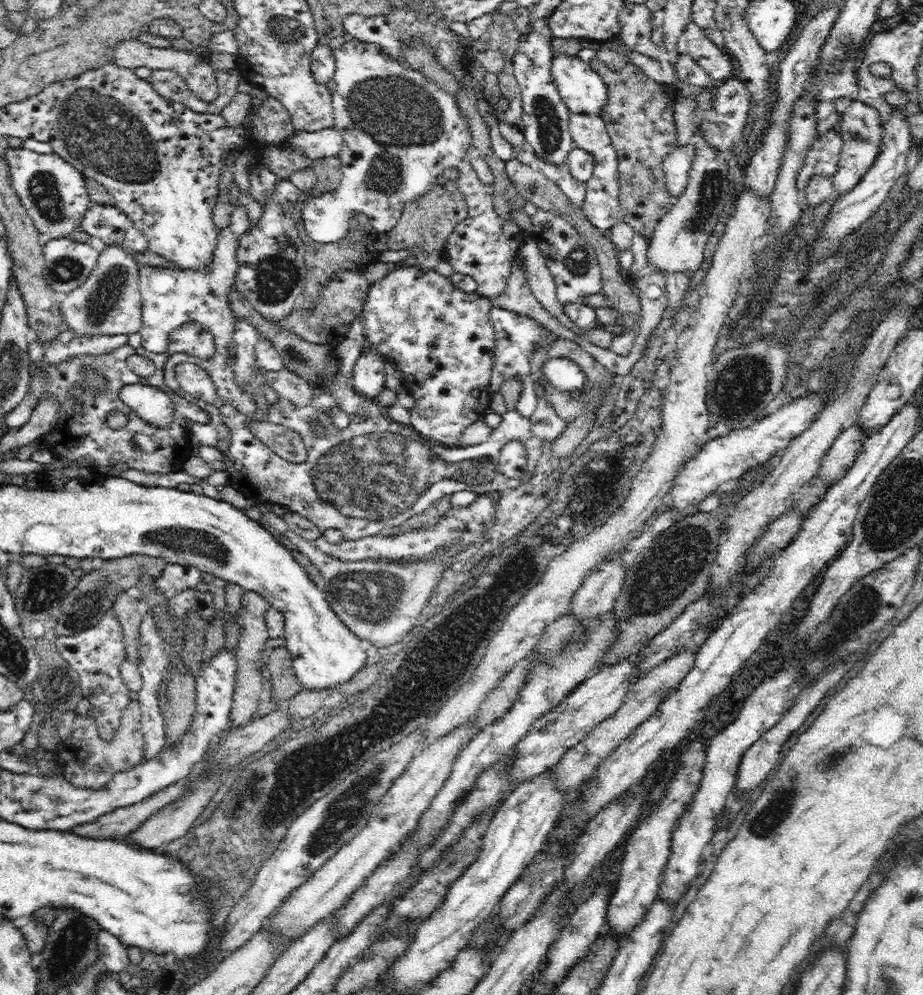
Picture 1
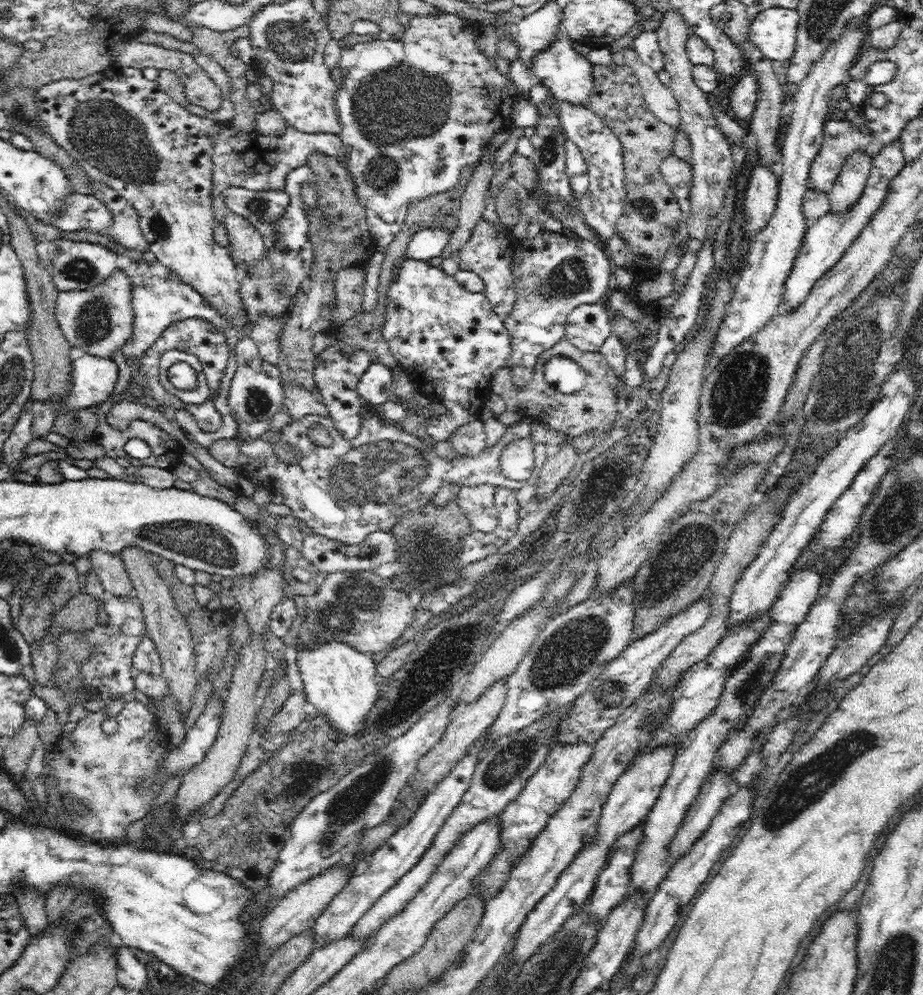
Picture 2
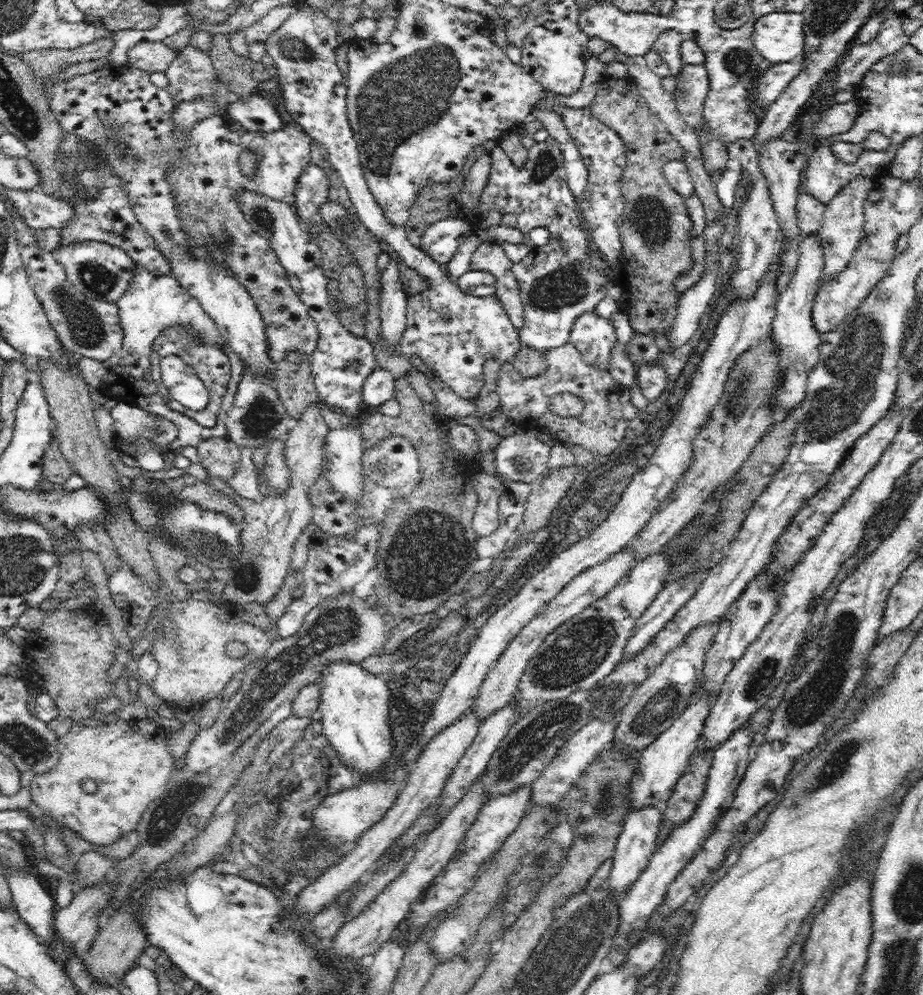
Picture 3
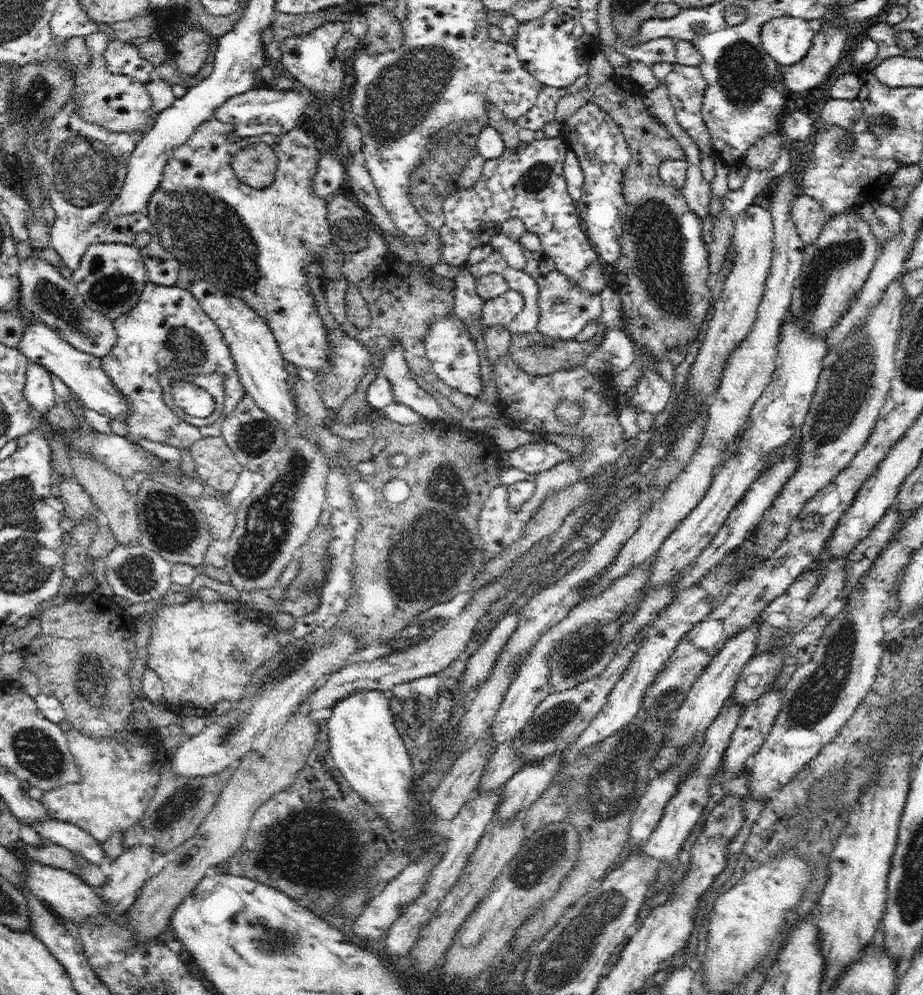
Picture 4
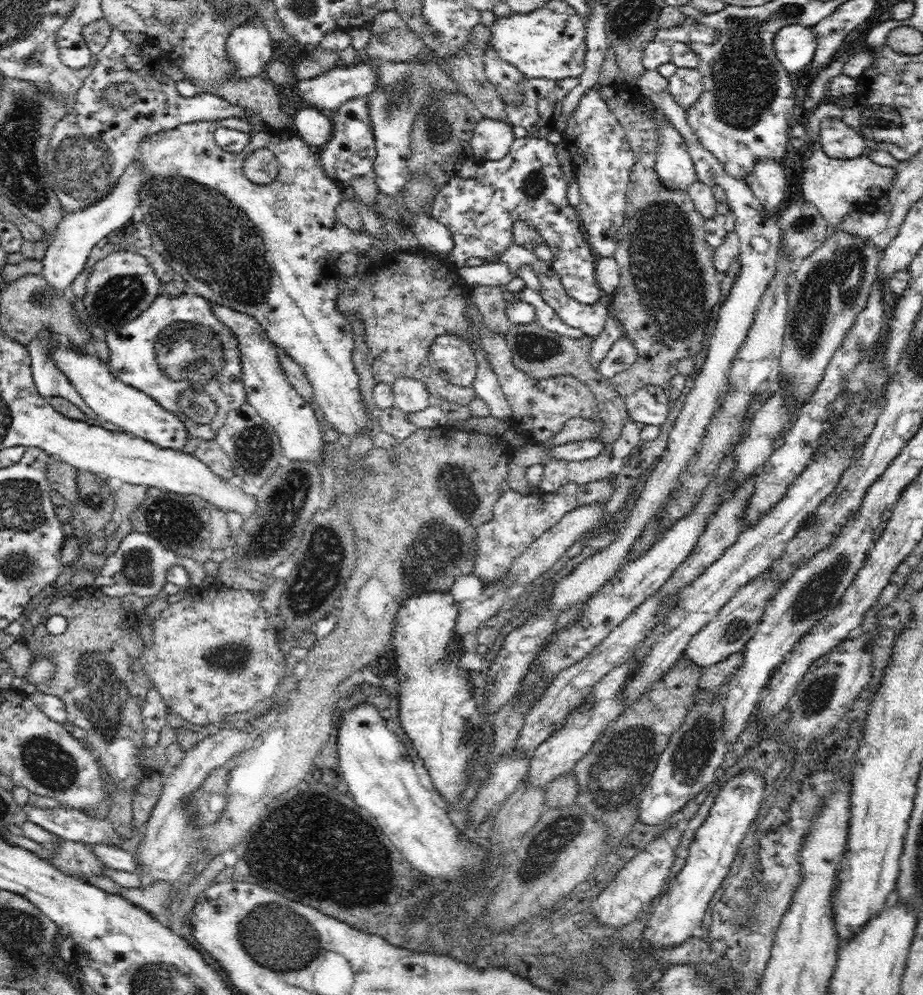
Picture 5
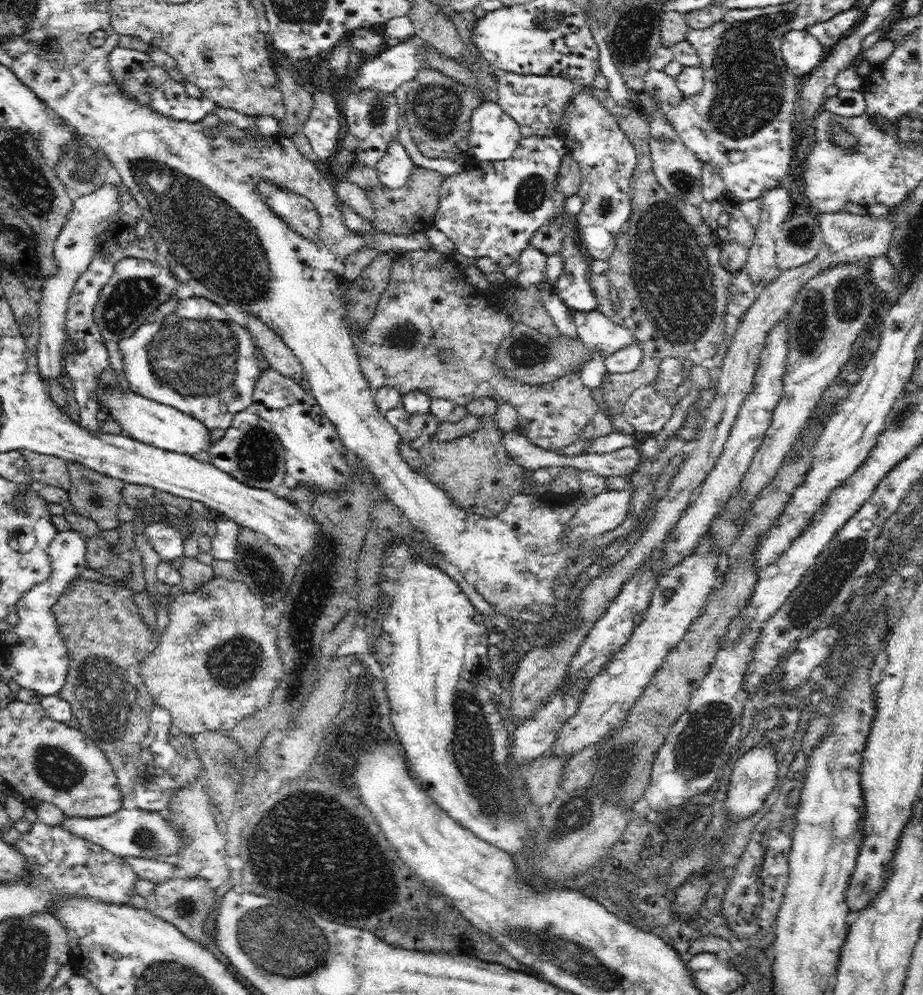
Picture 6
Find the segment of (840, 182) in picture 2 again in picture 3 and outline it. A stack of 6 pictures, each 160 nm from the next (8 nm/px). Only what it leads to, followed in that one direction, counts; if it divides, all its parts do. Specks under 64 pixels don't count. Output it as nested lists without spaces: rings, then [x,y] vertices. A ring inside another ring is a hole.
[[[860,174],[860,176],[852,178],[846,186],[842,186],[842,190],[825,205],[818,234],[826,270],[822,274],[819,286],[842,273],[842,270],[845,270],[844,268],[848,266],[848,262],[852,260],[852,256],[854,256],[854,252],[856,252],[856,248],[860,246],[860,240],[862,240],[862,228],[865,222],[865,200],[868,199],[868,194],[876,189],[876,183],[872,177]]]

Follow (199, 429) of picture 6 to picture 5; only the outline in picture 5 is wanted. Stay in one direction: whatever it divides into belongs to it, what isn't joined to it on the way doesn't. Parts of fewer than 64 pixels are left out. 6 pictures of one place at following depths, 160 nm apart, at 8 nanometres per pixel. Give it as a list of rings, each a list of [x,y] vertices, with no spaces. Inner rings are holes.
[[[65,341],[50,344],[50,353],[52,353],[52,359],[56,361],[56,367],[70,379],[70,383],[74,385],[82,400],[100,418],[121,427],[126,433],[158,444],[162,448],[179,449],[186,446],[188,431],[182,419],[166,411],[142,390],[135,389],[116,378],[110,372],[108,365],[100,361],[96,354],[78,354]]]

